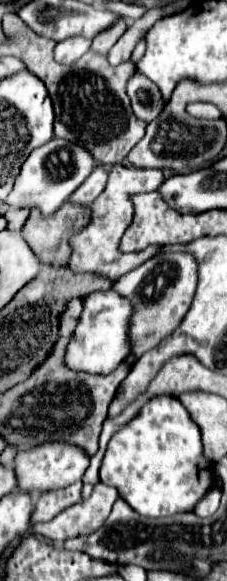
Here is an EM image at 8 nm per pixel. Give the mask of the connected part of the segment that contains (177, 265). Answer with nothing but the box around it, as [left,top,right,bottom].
[111,253,197,365]

